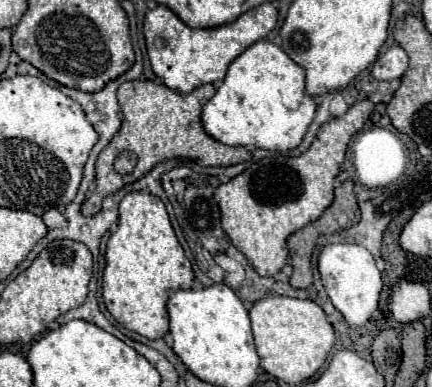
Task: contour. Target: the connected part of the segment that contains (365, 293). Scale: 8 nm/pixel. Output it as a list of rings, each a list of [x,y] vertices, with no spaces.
[[[328,244],[320,252],[318,270],[322,274],[322,284],[328,292],[328,298],[344,314],[346,322],[350,326],[364,326],[378,310],[380,292],[384,286],[372,254],[358,244]]]

